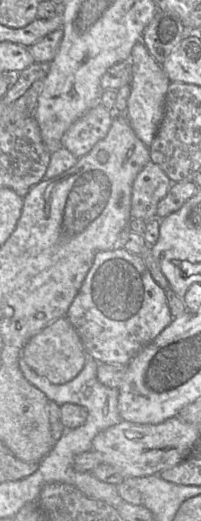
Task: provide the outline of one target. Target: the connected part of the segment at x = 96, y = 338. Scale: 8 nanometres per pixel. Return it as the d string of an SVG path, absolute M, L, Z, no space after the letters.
M116 248L112 250L98 252L93 260L93 264L89 269L82 286L70 305L67 314L67 319L77 331L84 350L88 358L92 358L98 363L123 364L127 365L131 359L139 353L148 343L154 340L172 321L170 308L168 306L165 290L152 278L151 273L146 267L144 260L140 255L134 255L124 248Z

